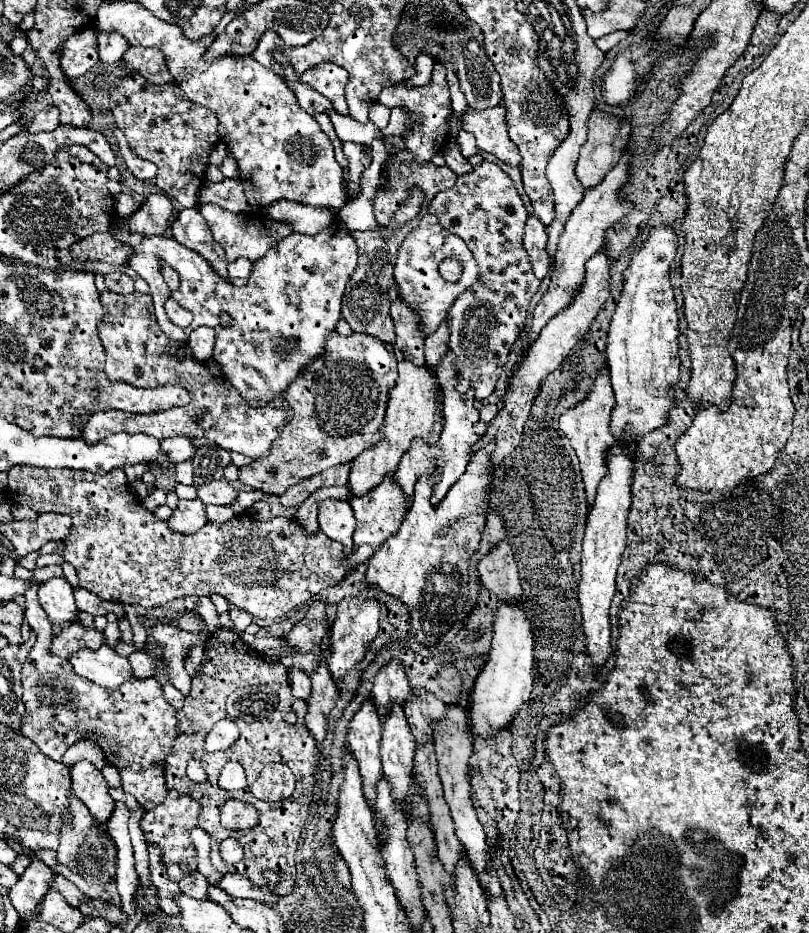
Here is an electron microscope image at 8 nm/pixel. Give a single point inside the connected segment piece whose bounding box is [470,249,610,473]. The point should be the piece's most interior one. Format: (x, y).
(563, 331)

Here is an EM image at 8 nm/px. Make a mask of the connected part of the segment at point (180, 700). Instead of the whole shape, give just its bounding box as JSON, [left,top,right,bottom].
[162,685,184,709]

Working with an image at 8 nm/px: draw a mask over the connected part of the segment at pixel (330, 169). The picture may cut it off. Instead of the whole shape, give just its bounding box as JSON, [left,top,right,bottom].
[96,1,346,211]

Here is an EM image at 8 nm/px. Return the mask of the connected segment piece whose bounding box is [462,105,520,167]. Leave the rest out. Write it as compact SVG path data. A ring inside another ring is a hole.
M502 105L486 111L470 109L462 119L462 129L474 133L478 149L496 155L510 167L520 167L520 153L508 137Z

